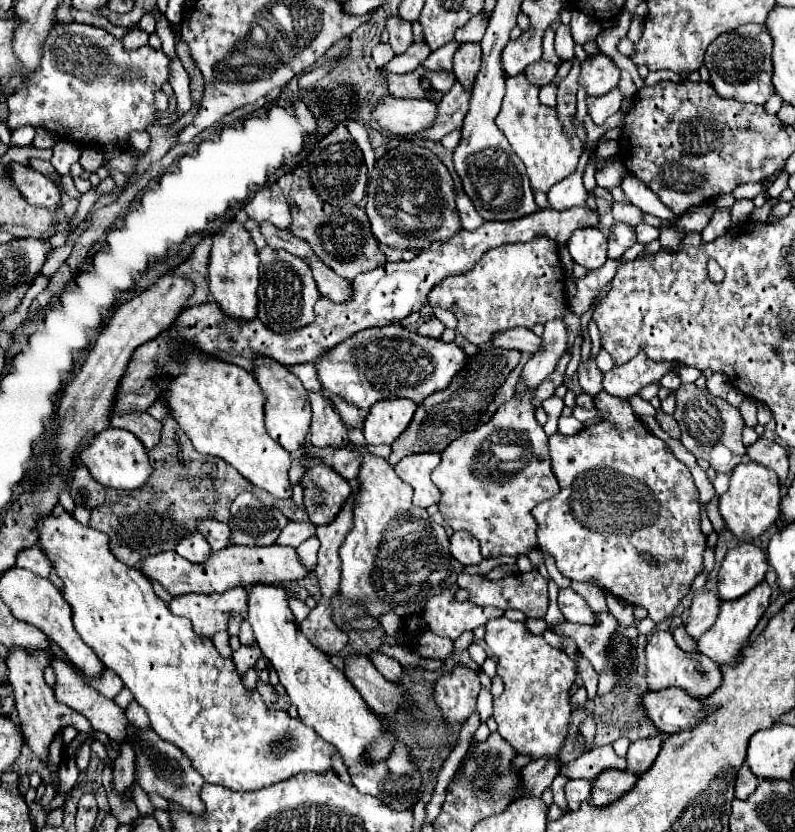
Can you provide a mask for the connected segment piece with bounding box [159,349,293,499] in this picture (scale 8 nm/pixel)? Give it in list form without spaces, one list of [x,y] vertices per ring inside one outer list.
[[[189,349],[183,353],[181,373],[175,379],[163,377],[159,387],[171,393],[171,415],[177,417],[199,453],[221,457],[255,487],[269,491],[277,499],[291,499],[291,455],[265,431],[265,393],[253,373]]]

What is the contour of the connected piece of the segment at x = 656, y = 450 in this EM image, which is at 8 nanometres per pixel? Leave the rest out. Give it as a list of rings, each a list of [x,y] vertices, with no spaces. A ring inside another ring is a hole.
[[[601,391],[599,395],[595,395],[595,405],[597,409],[601,411],[607,411],[609,417],[603,419],[601,423],[597,425],[589,425],[585,429],[581,429],[581,433],[575,433],[571,437],[565,437],[565,435],[551,435],[549,437],[549,451],[551,451],[551,465],[553,465],[553,473],[559,481],[559,487],[561,491],[539,503],[535,509],[533,509],[533,517],[537,519],[539,527],[537,527],[537,537],[539,537],[539,547],[547,553],[551,553],[555,557],[555,563],[557,563],[557,569],[561,571],[561,575],[565,575],[567,579],[571,581],[597,581],[603,589],[607,589],[611,595],[627,601],[629,605],[639,605],[639,607],[645,607],[649,611],[649,617],[655,621],[655,623],[661,623],[665,621],[673,611],[675,607],[679,605],[679,601],[689,593],[689,587],[693,583],[693,579],[701,573],[703,569],[703,551],[705,551],[705,535],[701,533],[699,525],[701,525],[701,505],[699,505],[699,491],[693,483],[693,477],[689,473],[689,469],[679,461],[675,459],[675,455],[667,449],[667,445],[657,439],[655,435],[651,435],[643,421],[633,413],[631,405],[627,401],[621,401],[605,391]]]

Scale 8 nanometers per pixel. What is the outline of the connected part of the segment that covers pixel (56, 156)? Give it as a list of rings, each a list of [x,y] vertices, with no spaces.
[[[59,141],[53,147],[53,167],[57,173],[65,175],[69,173],[69,167],[79,161],[81,157],[81,145],[73,143],[73,141]]]

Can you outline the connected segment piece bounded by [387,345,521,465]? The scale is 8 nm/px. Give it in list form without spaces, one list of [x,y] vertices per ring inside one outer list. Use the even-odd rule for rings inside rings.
[[[483,345],[473,357],[467,357],[465,367],[453,377],[447,389],[429,395],[419,407],[409,423],[409,429],[391,445],[393,453],[387,457],[391,465],[395,465],[405,455],[413,453],[441,453],[451,441],[461,437],[467,431],[479,427],[483,413],[487,411],[489,403],[493,401],[497,389],[503,385],[507,375],[515,369],[521,353],[517,349],[493,349],[493,345]]]

